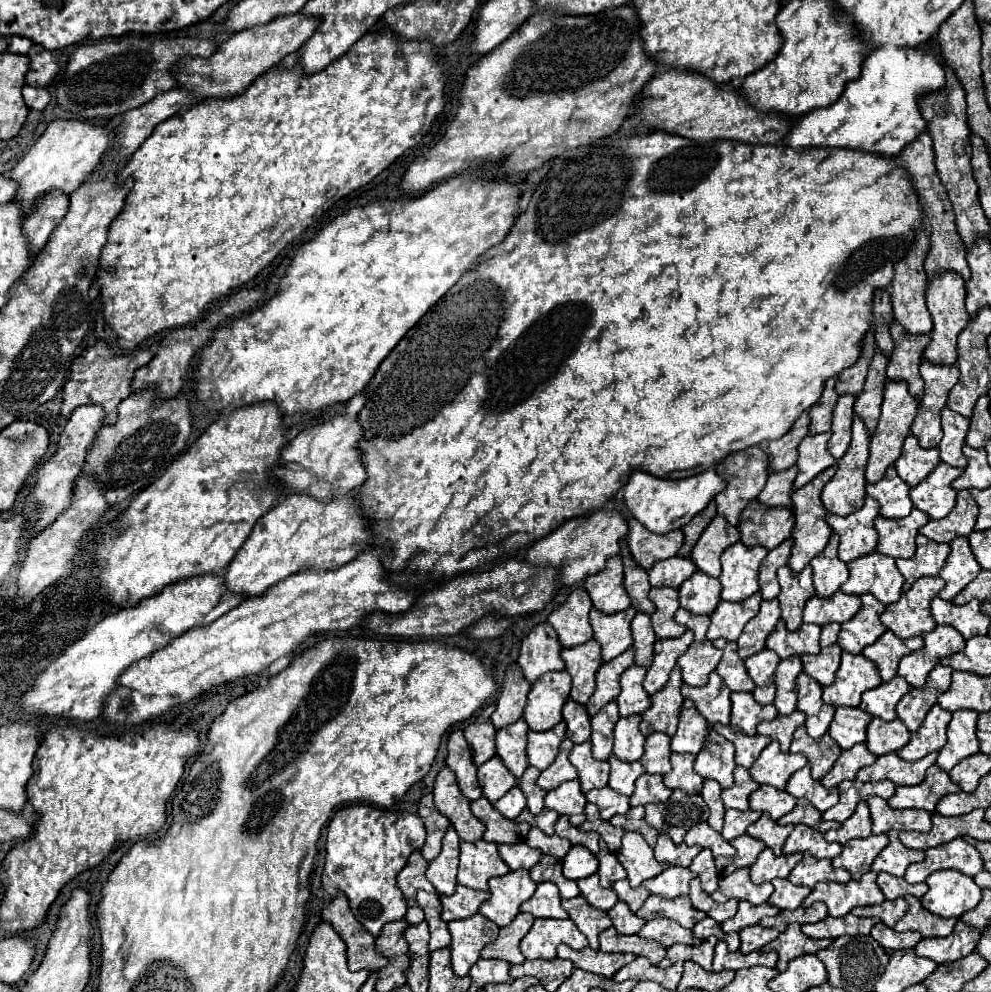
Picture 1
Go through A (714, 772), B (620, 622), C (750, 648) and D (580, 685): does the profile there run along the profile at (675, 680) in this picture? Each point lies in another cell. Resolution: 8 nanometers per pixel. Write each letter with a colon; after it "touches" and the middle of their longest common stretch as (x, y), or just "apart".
A: apart
B: apart
C: apart
D: apart

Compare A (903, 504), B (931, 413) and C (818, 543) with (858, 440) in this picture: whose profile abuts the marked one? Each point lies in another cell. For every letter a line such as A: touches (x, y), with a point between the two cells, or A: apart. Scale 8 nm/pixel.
A: touches (865, 489)
B: apart
C: touches (824, 486)

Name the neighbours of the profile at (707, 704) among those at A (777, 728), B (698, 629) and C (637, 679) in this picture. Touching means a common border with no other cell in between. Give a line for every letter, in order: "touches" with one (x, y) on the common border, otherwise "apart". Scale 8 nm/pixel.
A: apart
B: touches (699, 686)
C: apart

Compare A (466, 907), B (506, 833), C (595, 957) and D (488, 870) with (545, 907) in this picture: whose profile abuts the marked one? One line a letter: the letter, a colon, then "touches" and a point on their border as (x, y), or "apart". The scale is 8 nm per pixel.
A: apart
B: apart
C: apart
D: apart

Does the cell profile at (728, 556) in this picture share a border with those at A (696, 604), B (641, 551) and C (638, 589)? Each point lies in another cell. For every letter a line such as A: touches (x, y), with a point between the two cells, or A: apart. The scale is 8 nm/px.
A: touches (721, 588)
B: apart
C: apart

